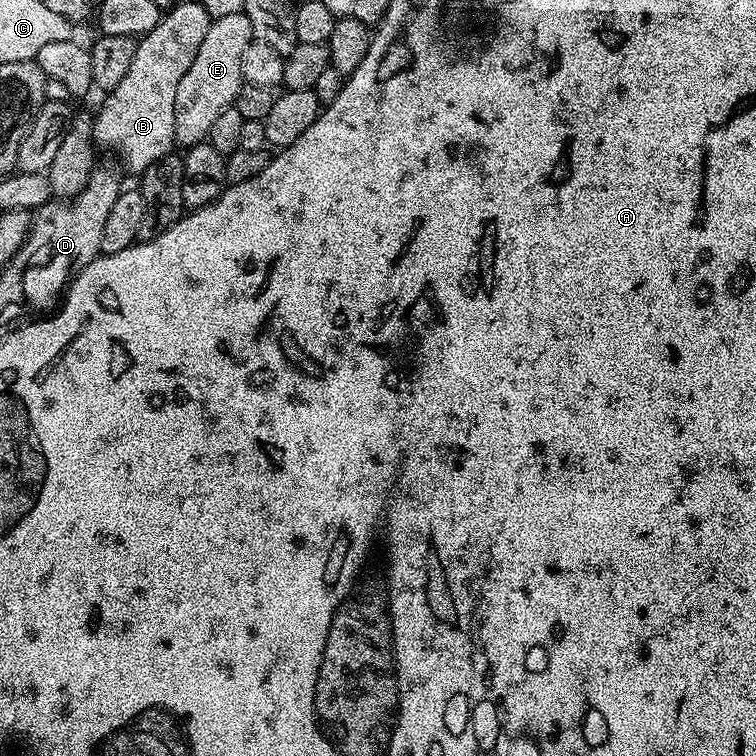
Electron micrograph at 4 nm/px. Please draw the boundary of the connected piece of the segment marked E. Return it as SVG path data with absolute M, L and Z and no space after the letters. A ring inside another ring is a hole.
M242 10L213 19L212 25L206 30L206 38L202 38L202 46L198 46L198 54L194 54L194 62L190 62L190 70L186 70L186 74L182 74L182 82L178 82L178 95L174 97L174 134L177 145L205 143L210 126L218 114L235 105L238 90L244 85L242 50L246 50L253 38L250 18L246 18Z

